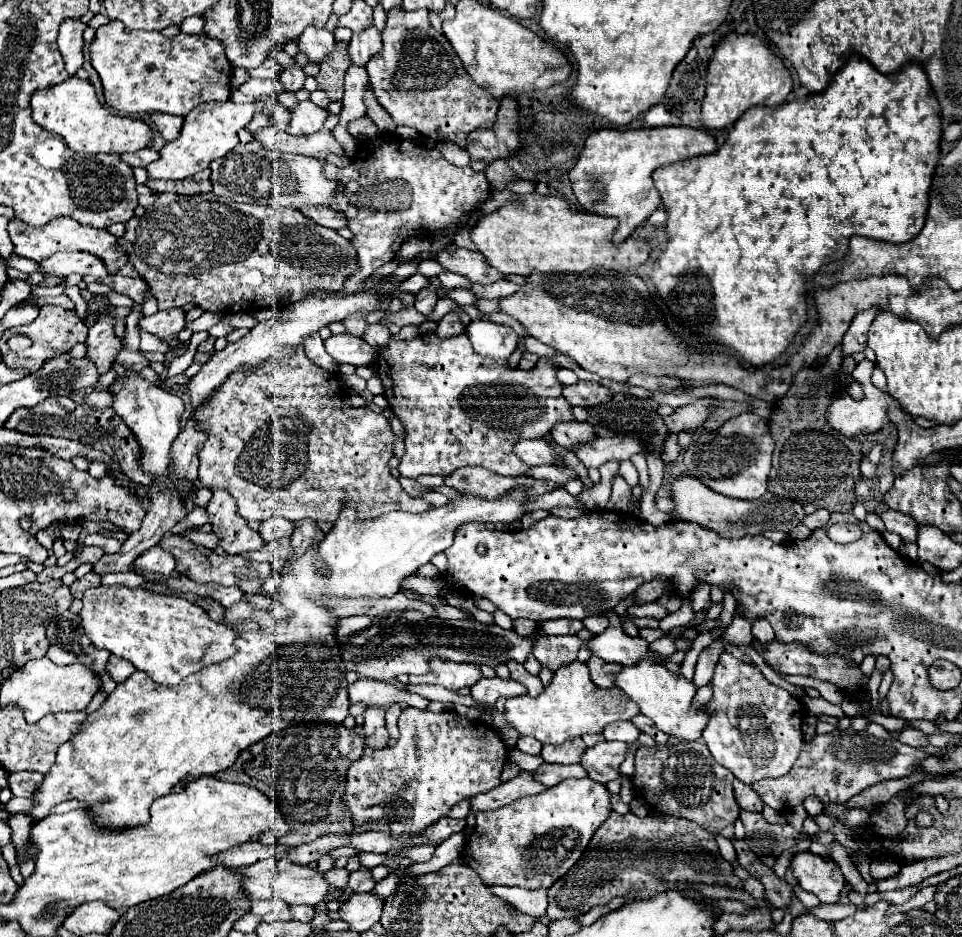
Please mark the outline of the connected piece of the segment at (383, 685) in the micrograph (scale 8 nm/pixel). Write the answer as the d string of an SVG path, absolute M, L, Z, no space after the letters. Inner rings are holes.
M356 680L348 686L350 702L364 702L366 706L378 706L388 708L392 704L406 704L418 710L424 710L430 700L418 694L410 694L390 682L378 682L378 680Z

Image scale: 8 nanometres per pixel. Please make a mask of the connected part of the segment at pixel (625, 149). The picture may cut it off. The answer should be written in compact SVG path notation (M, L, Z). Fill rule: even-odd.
M662 126L662 128L638 128L638 130L614 130L604 128L592 132L586 138L584 150L576 166L570 172L572 190L588 212L606 214L620 220L614 234L616 242L626 240L636 226L640 226L654 210L662 206L660 194L654 188L652 172L664 164L682 162L700 154L716 150L716 140L698 128L688 126Z

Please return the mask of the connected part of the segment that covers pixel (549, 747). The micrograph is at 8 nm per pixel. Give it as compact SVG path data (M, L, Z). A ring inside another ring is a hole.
M572 738L566 740L564 744L544 744L542 748L542 758L546 762L556 762L556 764L574 764L580 760L580 754L584 752L584 742L582 738Z

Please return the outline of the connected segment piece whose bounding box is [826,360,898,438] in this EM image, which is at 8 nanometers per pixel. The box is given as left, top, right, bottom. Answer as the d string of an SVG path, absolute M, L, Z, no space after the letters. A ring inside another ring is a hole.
M864 360L864 362L860 362L860 364L856 366L856 370L854 370L854 376L860 376L860 384L862 384L862 388L864 388L864 400L856 402L856 400L852 400L848 394L838 394L838 396L832 400L832 404L828 406L828 412L826 412L828 424L830 424L834 430L838 430L840 434L848 436L848 438L856 438L856 436L860 436L860 434L878 432L882 426L890 424L888 414L886 414L886 408L888 408L890 404L896 404L896 406L898 406L898 402L896 402L892 396L888 396L886 392L878 390L878 388L870 382L872 368L874 368L874 364L872 364L870 360Z

